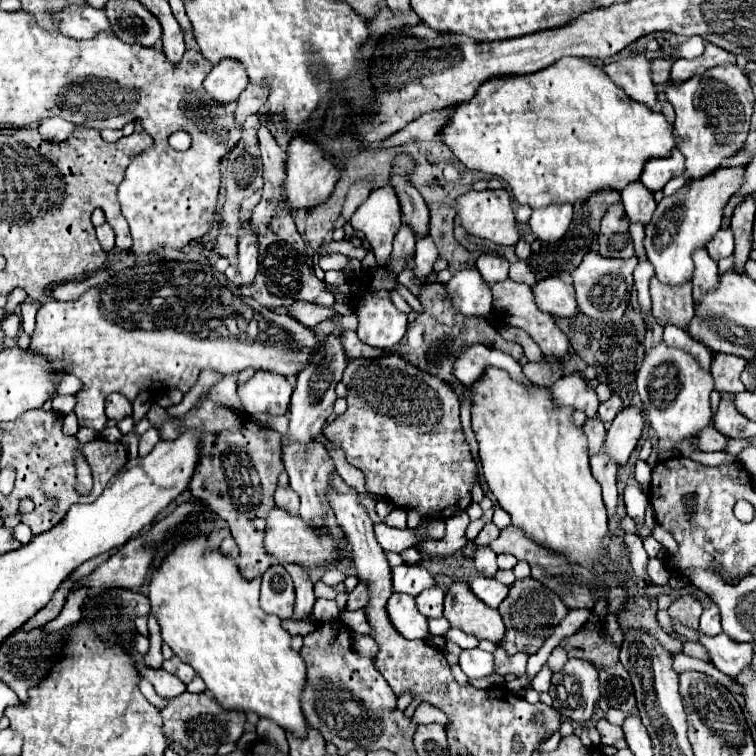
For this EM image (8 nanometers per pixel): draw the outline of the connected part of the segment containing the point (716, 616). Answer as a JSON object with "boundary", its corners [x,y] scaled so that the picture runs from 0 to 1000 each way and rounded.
{"boundary":[[[939,799],[937,804],[931,804],[929,817],[926,817],[926,833],[937,841],[947,841],[955,836],[952,828],[952,807],[947,799]]]}

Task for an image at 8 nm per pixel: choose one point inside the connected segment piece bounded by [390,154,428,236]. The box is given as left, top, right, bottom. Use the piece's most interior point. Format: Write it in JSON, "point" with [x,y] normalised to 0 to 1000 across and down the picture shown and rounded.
{"point":[548,278]}

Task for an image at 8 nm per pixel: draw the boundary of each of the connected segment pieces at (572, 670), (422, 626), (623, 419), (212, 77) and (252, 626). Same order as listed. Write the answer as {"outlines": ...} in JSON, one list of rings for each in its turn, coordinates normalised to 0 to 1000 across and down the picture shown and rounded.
{"outlines":[[[[754,870],[741,889],[730,894],[728,921],[733,937],[749,952],[775,955],[786,942],[786,931],[794,923],[791,884],[767,870]]],[[[519,783],[513,799],[511,799],[513,817],[526,839],[532,839],[540,847],[563,844],[566,836],[566,820],[553,810],[548,791],[534,788],[526,783]]],[[[839,537],[823,540],[817,550],[810,556],[810,563],[804,566],[799,598],[804,598],[804,603],[815,608],[817,616],[825,616],[844,579],[849,577],[849,566],[852,566],[849,545]]],[[[307,77],[291,79],[270,106],[270,119],[283,127],[291,138],[302,138],[317,127],[328,111],[323,85]]],[[[259,706],[235,720],[201,759],[196,770],[201,815],[209,820],[214,847],[238,873],[259,886],[291,934],[302,939],[339,942],[341,947],[352,947],[376,966],[386,966],[392,974],[402,976],[405,955],[397,934],[397,915],[402,910],[405,889],[402,873],[384,857],[384,844],[370,828],[370,817],[354,815],[344,804],[344,770],[344,762],[333,767],[323,765],[310,741],[296,735],[291,728],[278,725],[270,706]]]]}

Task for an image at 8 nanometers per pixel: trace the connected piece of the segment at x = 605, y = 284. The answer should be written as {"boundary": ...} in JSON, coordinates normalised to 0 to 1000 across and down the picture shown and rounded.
{"boundary":[[[778,333],[770,341],[770,349],[757,360],[757,378],[762,384],[762,399],[765,410],[778,418],[778,421],[791,421],[791,423],[820,423],[831,397],[833,397],[833,384],[836,384],[836,360],[844,349],[844,341],[836,339],[831,344],[817,344],[817,341],[799,341],[791,333]]]}

